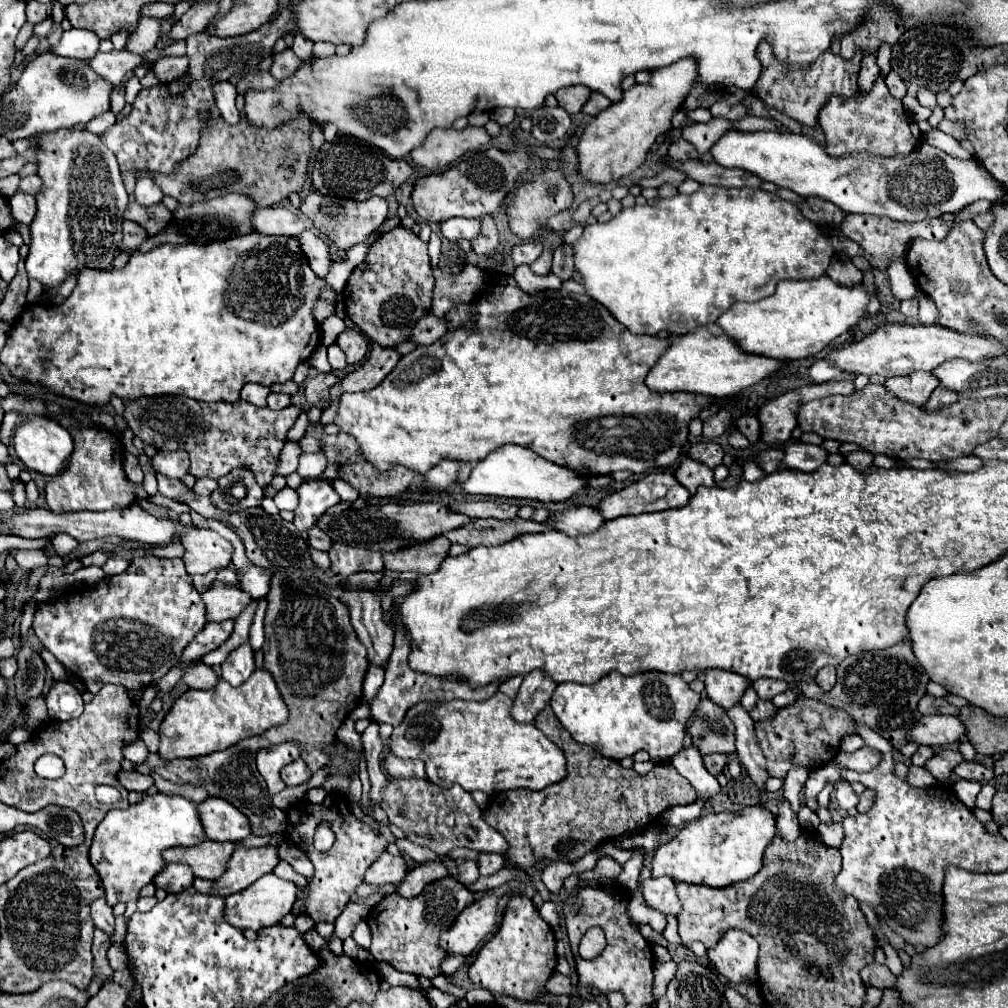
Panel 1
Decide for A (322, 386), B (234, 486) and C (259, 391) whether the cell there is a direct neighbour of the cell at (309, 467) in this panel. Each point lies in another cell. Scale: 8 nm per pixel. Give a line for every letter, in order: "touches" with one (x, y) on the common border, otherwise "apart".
A: apart
B: apart
C: apart

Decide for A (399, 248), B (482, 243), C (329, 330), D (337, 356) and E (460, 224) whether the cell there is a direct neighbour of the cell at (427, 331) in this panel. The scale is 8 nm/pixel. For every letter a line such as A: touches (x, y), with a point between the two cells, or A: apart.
A: touches (415, 324)
B: apart
C: apart
D: apart
E: apart

